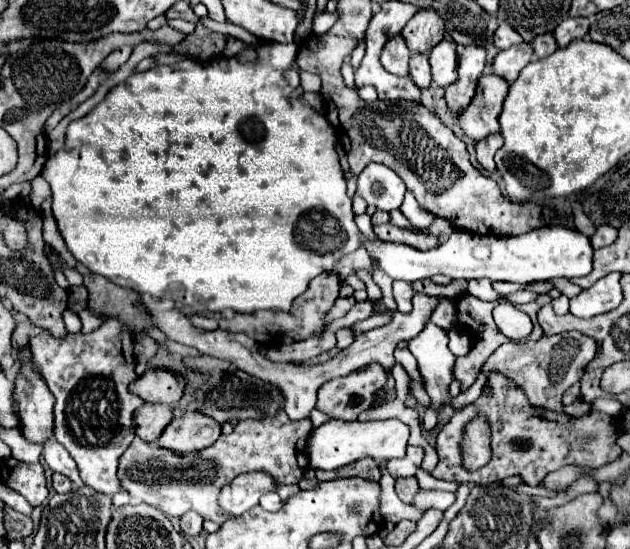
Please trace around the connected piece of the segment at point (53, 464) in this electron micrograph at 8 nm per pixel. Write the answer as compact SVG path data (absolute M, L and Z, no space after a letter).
M54 438L44 442L44 458L46 458L48 466L52 468L52 472L58 472L58 474L64 474L66 478L70 478L74 488L84 486L84 482L76 470L76 462L70 458L70 454L64 450L64 446L60 446Z

